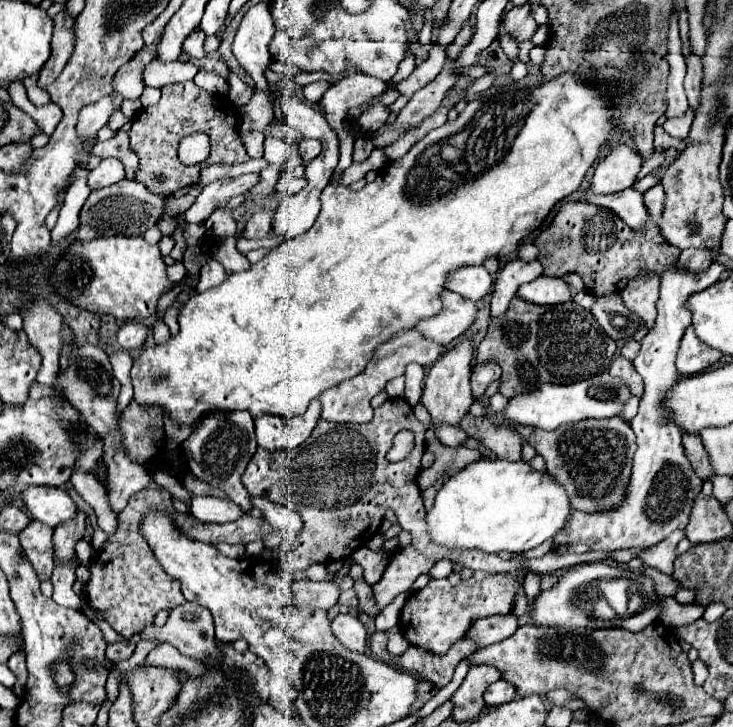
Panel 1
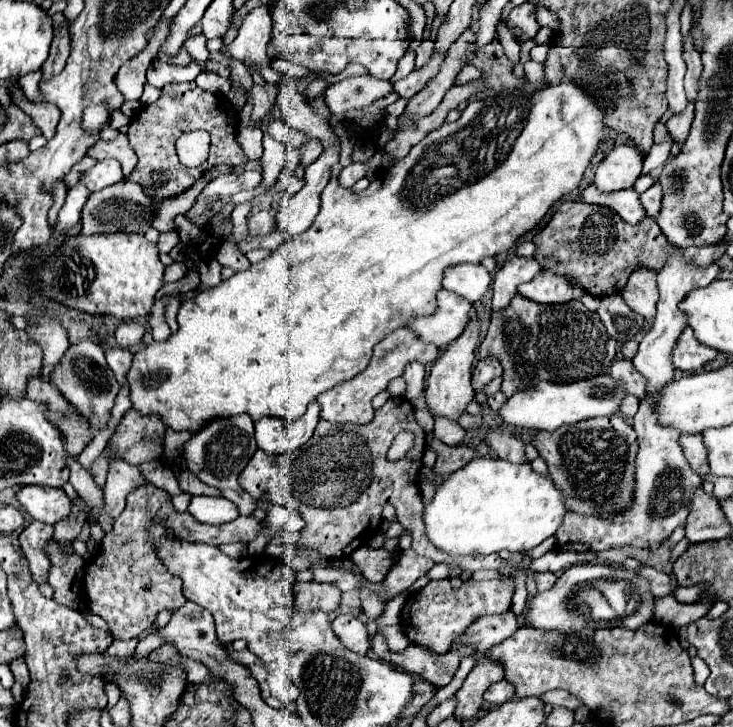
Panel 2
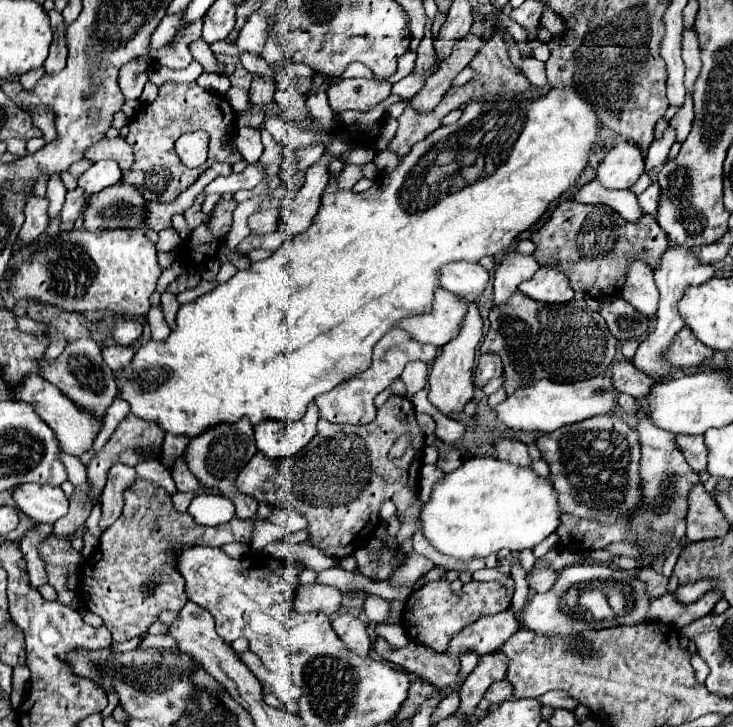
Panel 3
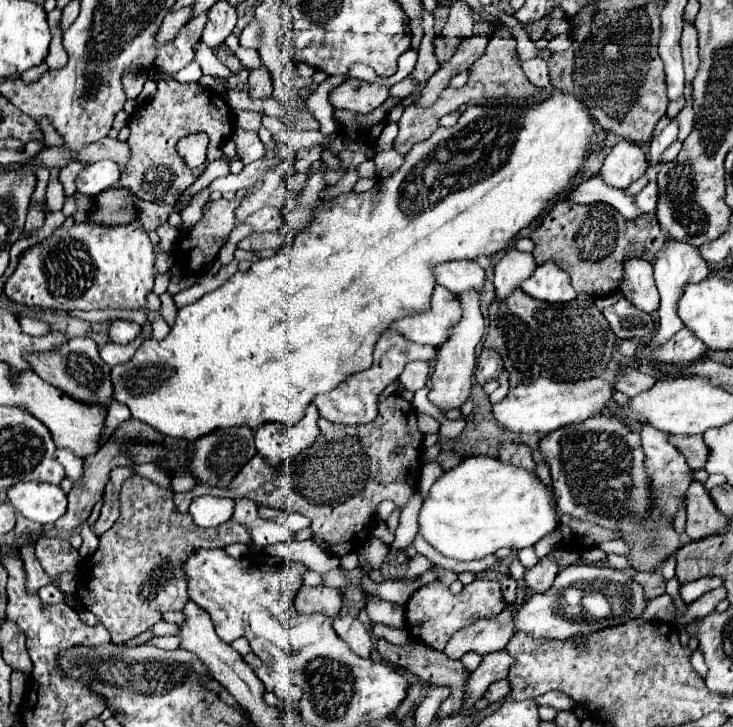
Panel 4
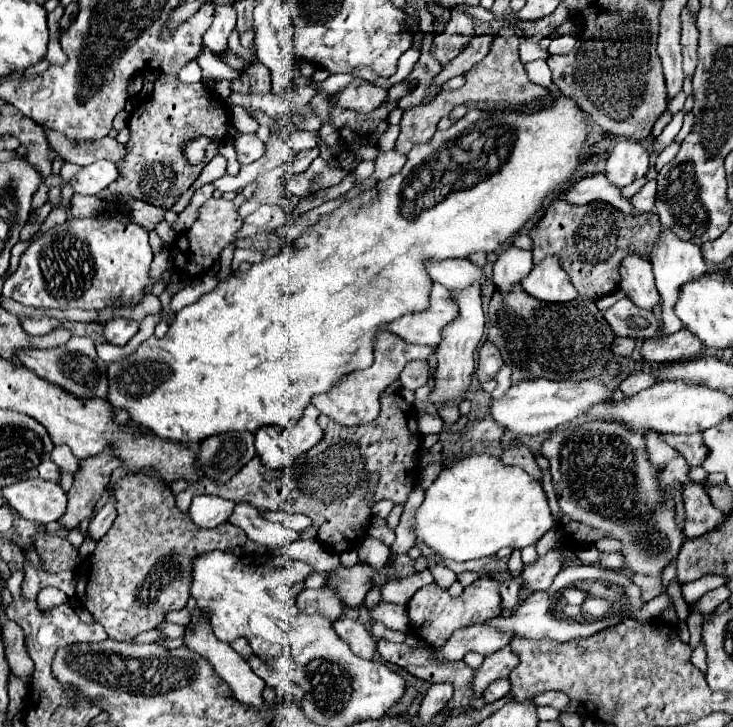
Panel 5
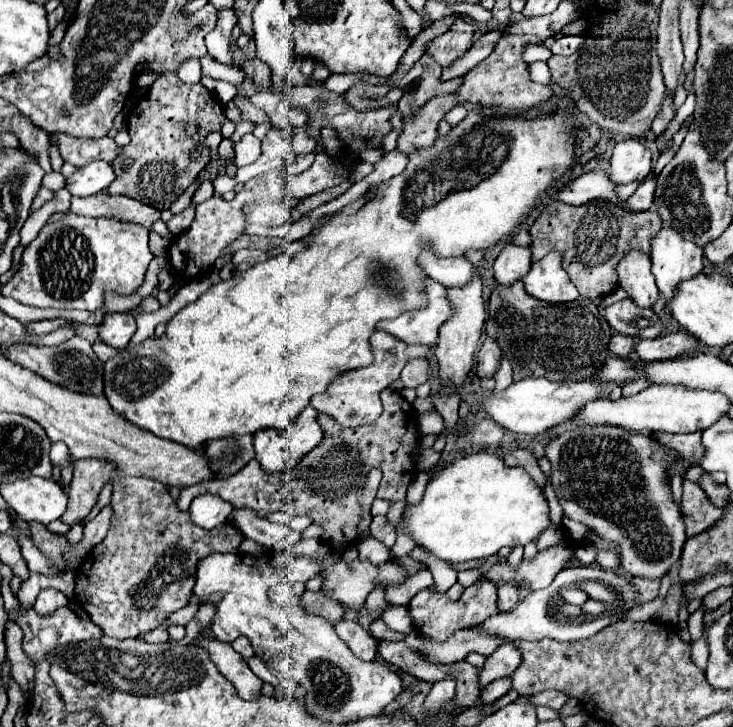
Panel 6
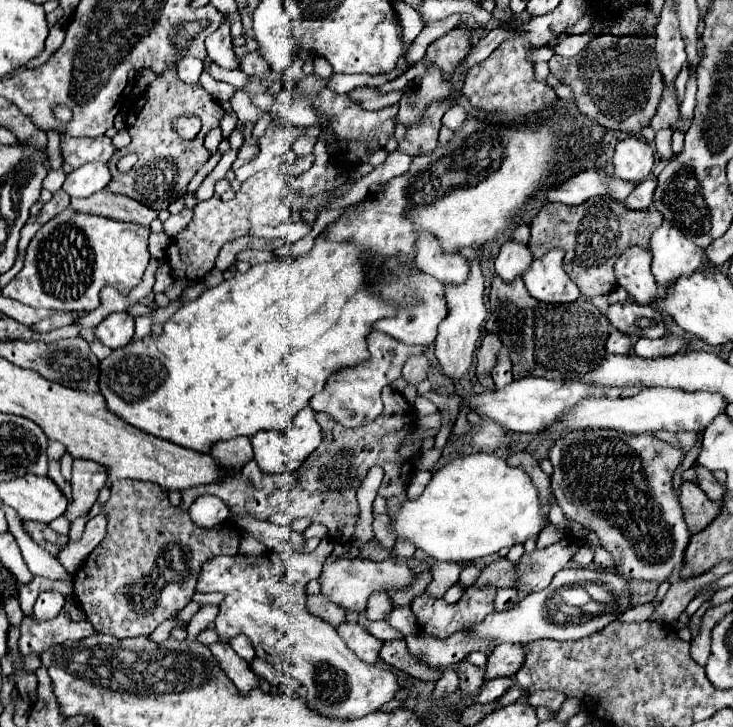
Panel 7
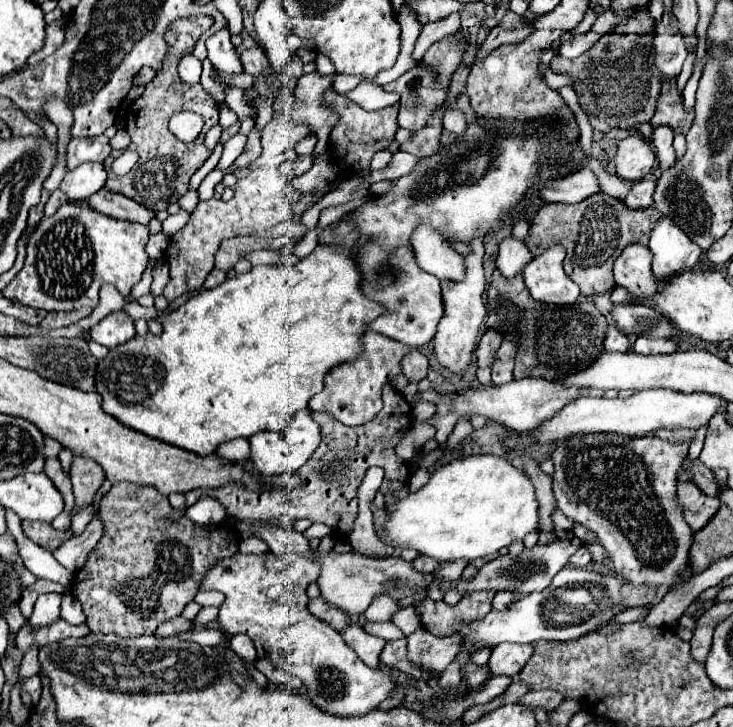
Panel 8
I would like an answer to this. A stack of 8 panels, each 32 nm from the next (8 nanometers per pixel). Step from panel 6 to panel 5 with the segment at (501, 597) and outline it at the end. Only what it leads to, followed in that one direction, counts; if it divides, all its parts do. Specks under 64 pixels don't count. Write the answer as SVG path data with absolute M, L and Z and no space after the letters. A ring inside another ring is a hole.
M513 579L507 580L500 585L499 592L502 598L502 609L514 609L519 601L520 585ZM511 585L511 587L510 587ZM506 586L509 589L506 589Z

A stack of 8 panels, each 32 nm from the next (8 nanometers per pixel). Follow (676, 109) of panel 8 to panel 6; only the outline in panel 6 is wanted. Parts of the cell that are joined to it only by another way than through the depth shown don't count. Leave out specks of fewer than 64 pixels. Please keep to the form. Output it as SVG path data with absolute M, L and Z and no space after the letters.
M668 92L668 94L666 94L666 102L664 102L662 112L660 112L660 114L656 116L656 120L652 122L652 132L654 132L656 136L660 136L672 118L674 118L674 110L672 110L672 94Z

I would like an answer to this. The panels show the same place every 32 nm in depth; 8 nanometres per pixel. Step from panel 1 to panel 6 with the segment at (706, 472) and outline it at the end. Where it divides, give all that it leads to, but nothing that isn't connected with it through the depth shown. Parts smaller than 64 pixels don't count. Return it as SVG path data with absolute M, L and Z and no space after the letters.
M658 432L656 438L662 440L668 448L676 450L692 466L700 464L700 458L704 454L702 434L698 434L698 432L694 432L694 434L666 434L666 432Z

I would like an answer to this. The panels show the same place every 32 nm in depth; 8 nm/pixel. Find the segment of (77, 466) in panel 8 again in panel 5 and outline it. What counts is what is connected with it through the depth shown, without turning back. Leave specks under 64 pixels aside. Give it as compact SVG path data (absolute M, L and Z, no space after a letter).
M114 454L80 460L80 472L76 474L74 484L68 492L68 510L58 520L64 530L74 530L82 520L90 518L94 504L100 500L110 480L112 470L120 464L122 462L118 462Z

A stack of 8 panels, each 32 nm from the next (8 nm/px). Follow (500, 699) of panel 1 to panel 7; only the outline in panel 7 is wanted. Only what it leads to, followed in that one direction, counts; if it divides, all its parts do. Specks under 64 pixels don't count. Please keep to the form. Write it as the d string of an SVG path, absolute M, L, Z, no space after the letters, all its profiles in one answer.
M496 678L496 680L490 680L490 682L482 684L480 694L474 698L474 702L480 702L480 704L494 702L494 700L498 700L510 686L512 686L512 678Z

